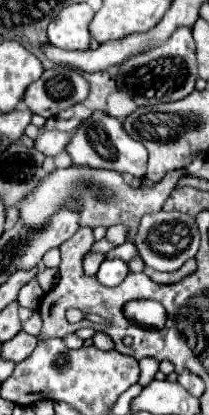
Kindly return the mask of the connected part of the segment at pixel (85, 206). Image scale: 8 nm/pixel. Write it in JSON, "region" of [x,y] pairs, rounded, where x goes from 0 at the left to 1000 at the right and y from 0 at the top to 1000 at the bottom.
{"region":[[[325,400],[297,410],[258,410],[230,424],[201,429],[201,439],[96,487],[96,535],[115,545],[144,545],[153,554],[201,554],[220,535],[297,506],[297,496],[325,496],[335,506],[383,506],[383,545],[545,545],[545,540],[603,540],[622,549],[622,573],[641,578],[641,554],[660,554],[660,535],[679,516],[699,511],[756,511],[775,506],[775,492],[813,472],[813,463],[842,453],[852,434],[871,424],[900,424],[890,410],[823,410],[794,419],[756,443],[737,448],[660,448],[632,453],[612,429],[593,419],[498,405],[431,405],[431,400]]]}

